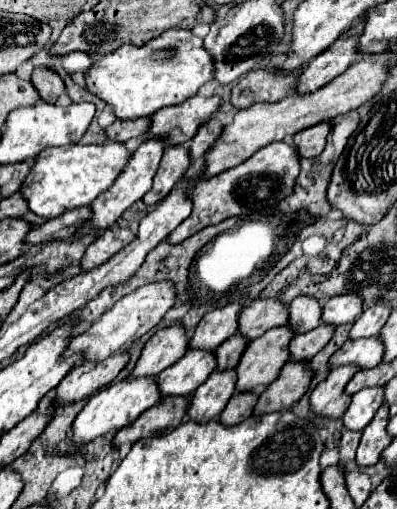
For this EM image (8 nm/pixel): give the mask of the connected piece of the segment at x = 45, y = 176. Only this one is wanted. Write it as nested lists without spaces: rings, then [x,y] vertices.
[[[107,142],[99,146],[63,146],[63,148],[47,148],[39,152],[39,156],[31,164],[31,172],[19,186],[21,196],[25,198],[29,210],[41,218],[61,216],[65,210],[89,206],[101,192],[105,192],[119,172],[129,162],[129,152],[123,144]]]

